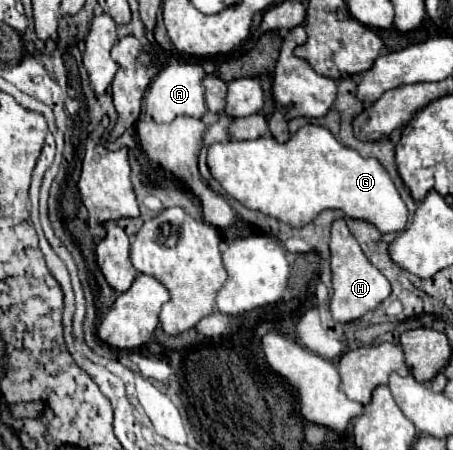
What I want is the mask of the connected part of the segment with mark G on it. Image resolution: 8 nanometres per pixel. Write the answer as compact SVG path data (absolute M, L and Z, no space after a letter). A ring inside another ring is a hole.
M315 124L299 128L289 142L279 144L275 138L257 138L239 142L235 138L209 146L207 166L215 180L225 188L229 196L241 202L249 210L259 210L267 216L273 216L289 226L307 226L323 210L343 210L345 216L353 220L363 220L373 224L379 232L401 232L407 224L407 206L403 204L399 192L387 170L375 158L361 158L359 152L337 142L335 136Z

